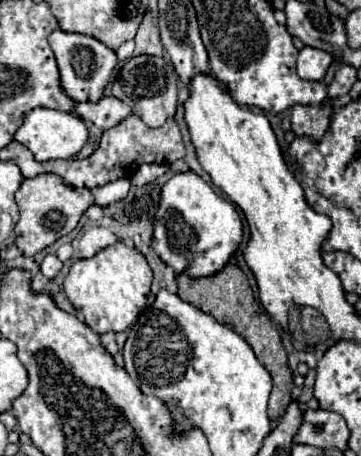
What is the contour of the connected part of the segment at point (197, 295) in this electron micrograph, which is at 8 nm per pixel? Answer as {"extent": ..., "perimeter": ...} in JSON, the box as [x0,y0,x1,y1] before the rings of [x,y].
{"extent":[177,264,293,422],"perimeter":[[[227,264],[219,274],[209,276],[209,278],[189,278],[185,274],[179,274],[177,286],[179,286],[177,294],[181,300],[211,314],[217,322],[227,324],[253,348],[257,360],[267,368],[267,372],[273,378],[273,390],[271,390],[271,398],[269,398],[269,418],[271,418],[271,422],[281,418],[291,402],[293,376],[291,376],[291,370],[287,366],[287,352],[281,344],[279,332],[273,326],[269,314],[261,308],[261,304],[255,302],[255,296],[253,296],[249,282],[247,282],[247,276],[235,264]]]}

